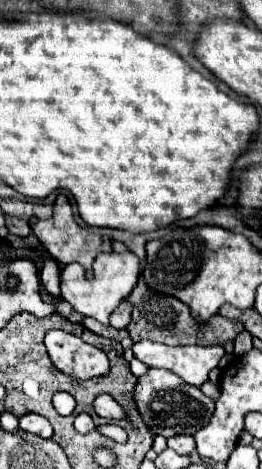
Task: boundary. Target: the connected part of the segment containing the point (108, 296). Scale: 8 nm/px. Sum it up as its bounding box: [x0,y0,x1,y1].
[62,253,142,325]

